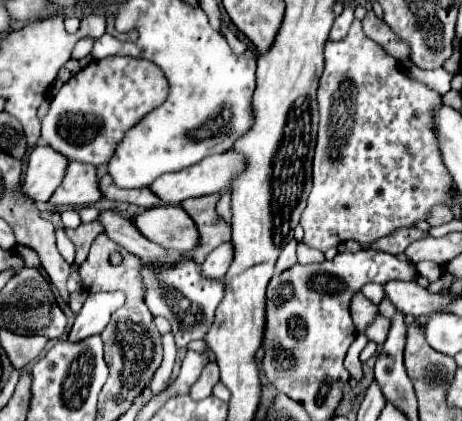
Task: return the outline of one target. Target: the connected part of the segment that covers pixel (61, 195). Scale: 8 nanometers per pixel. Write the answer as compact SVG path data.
M71 162L61 186L55 190L49 202L53 202L55 206L79 208L85 204L91 206L101 198L103 194L99 194L97 168L83 162Z

